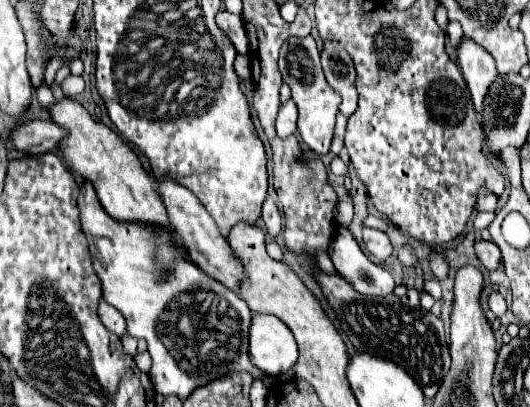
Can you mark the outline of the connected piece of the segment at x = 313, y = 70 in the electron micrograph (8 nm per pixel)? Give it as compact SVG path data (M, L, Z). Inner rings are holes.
M312 36L288 38L282 44L278 66L280 66L284 82L292 90L292 100L298 106L298 132L302 136L302 142L308 144L314 152L326 154L330 150L330 142L334 134L334 118L338 114L340 96L338 92L328 88L328 82L320 66L320 50L318 50L316 40Z

